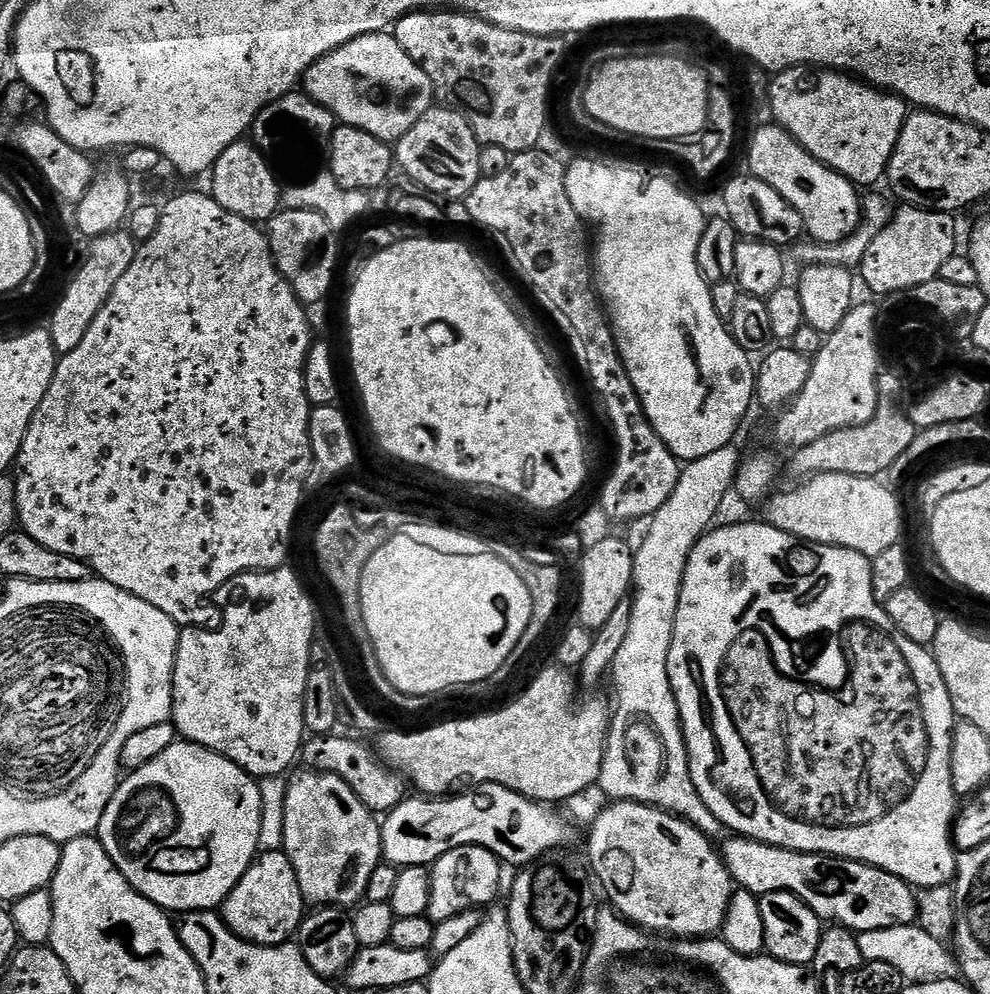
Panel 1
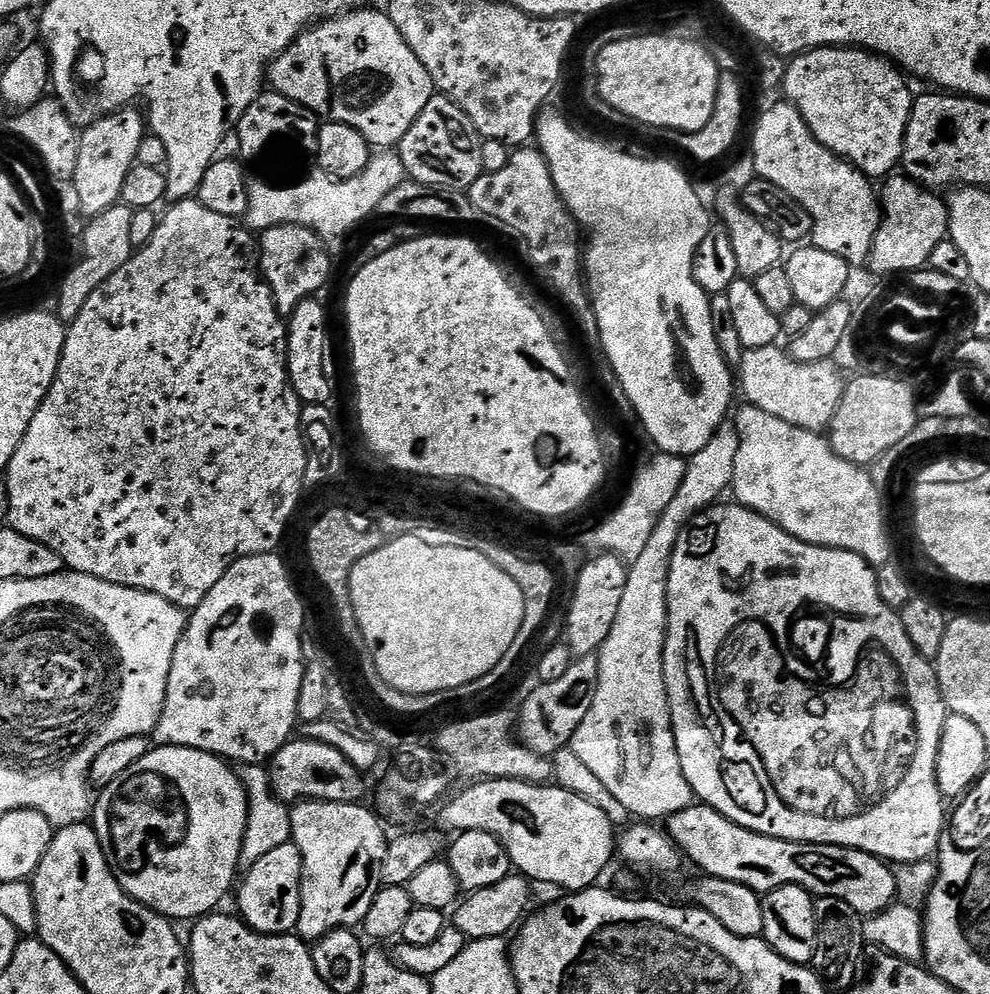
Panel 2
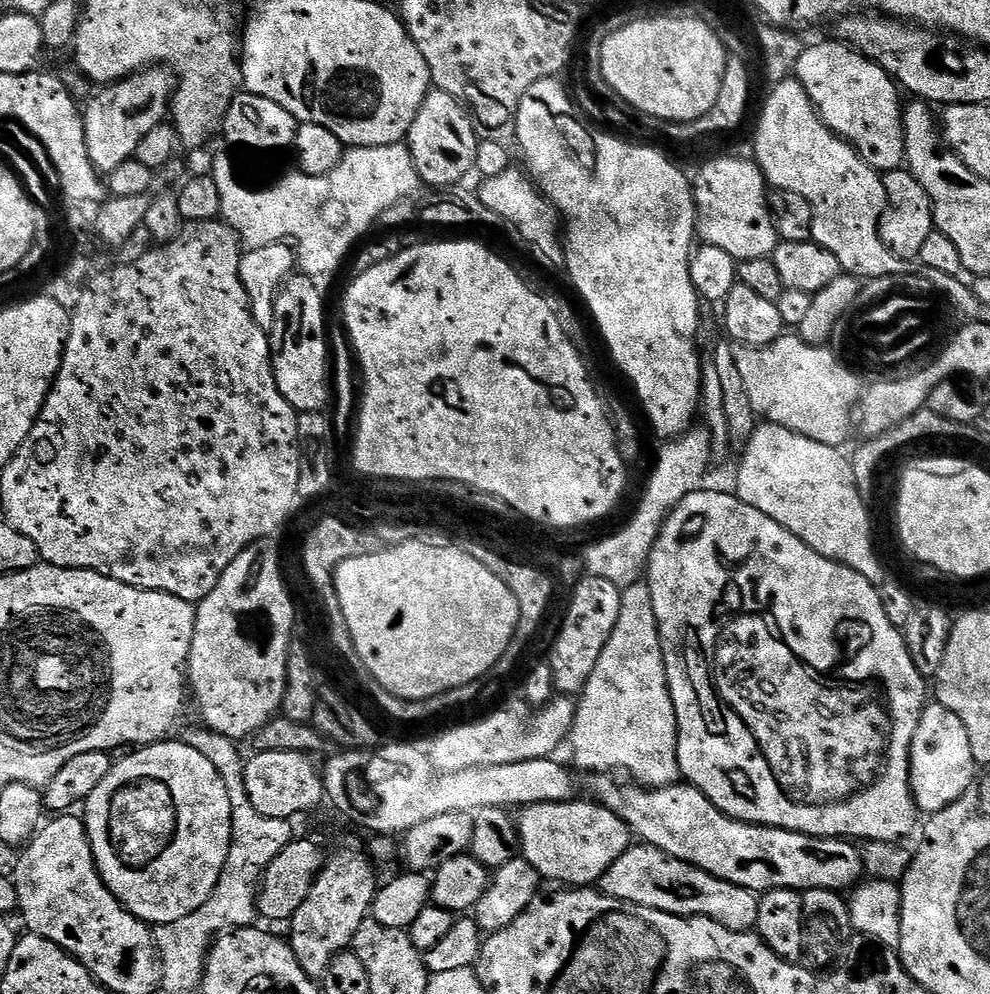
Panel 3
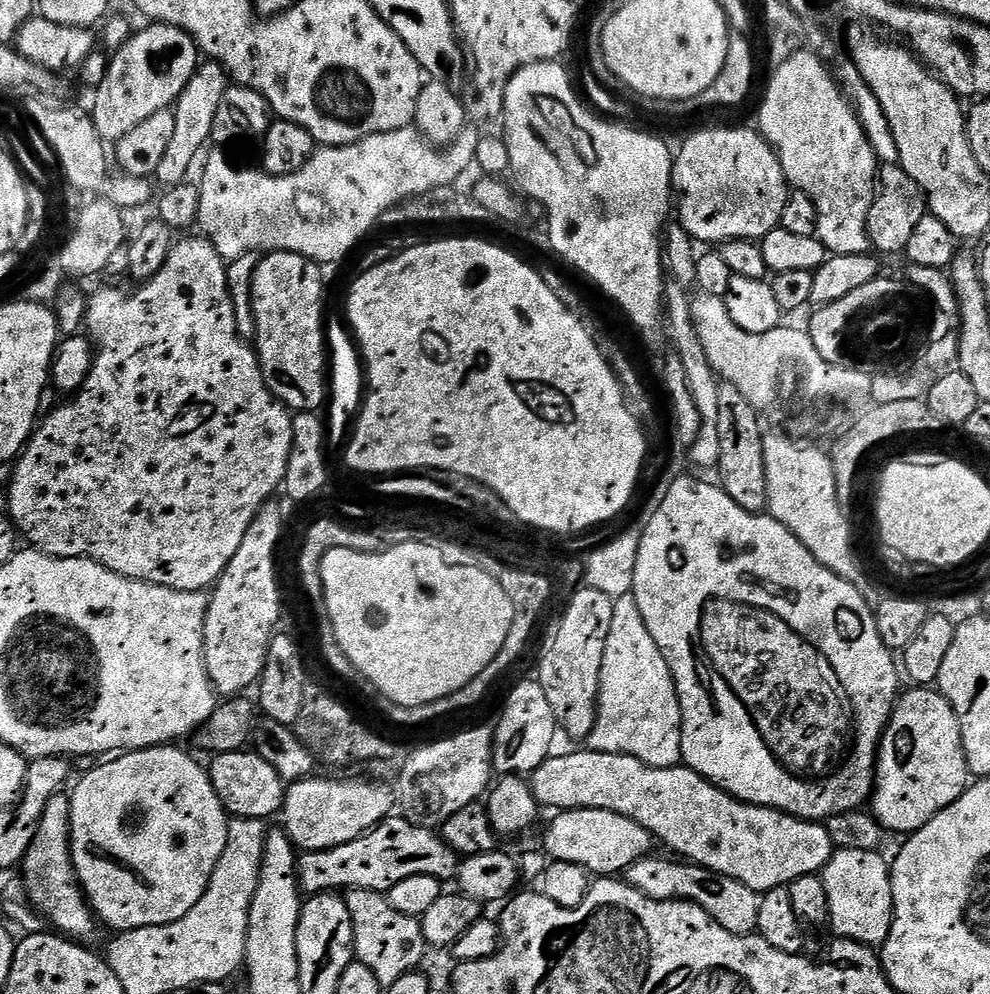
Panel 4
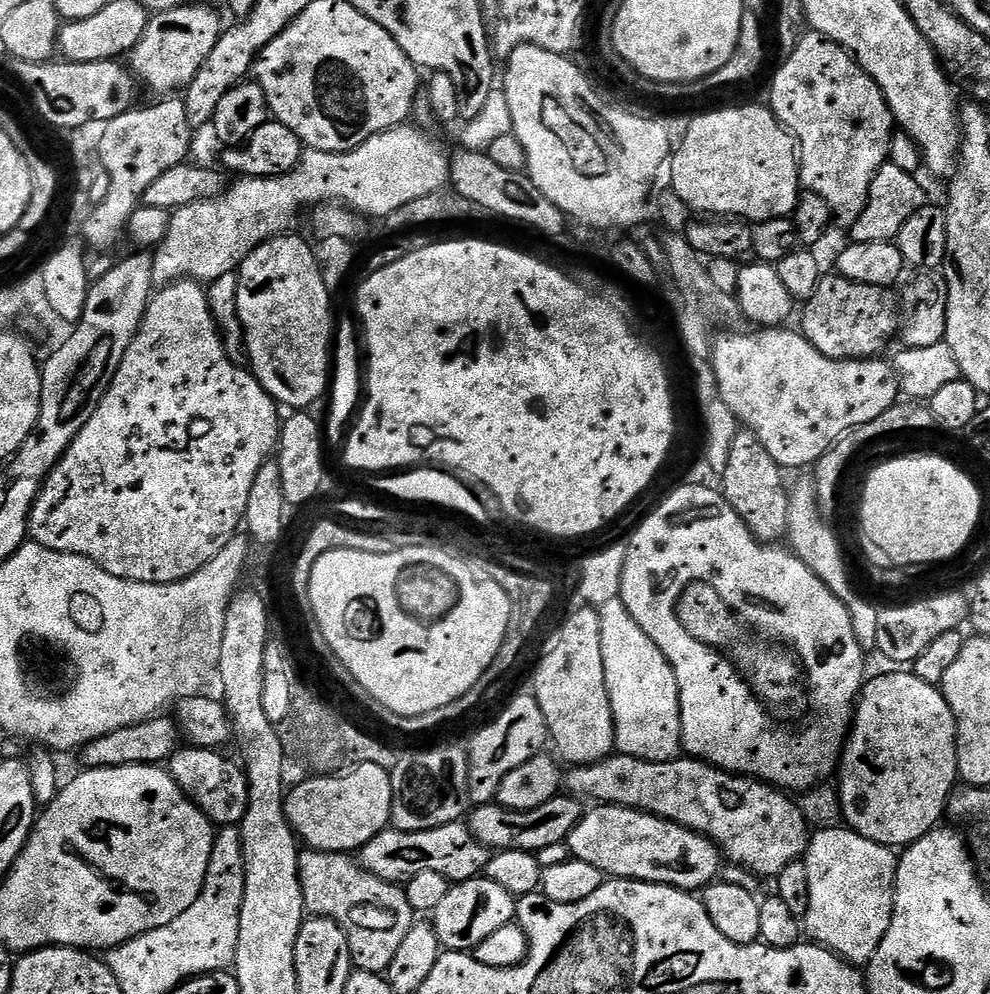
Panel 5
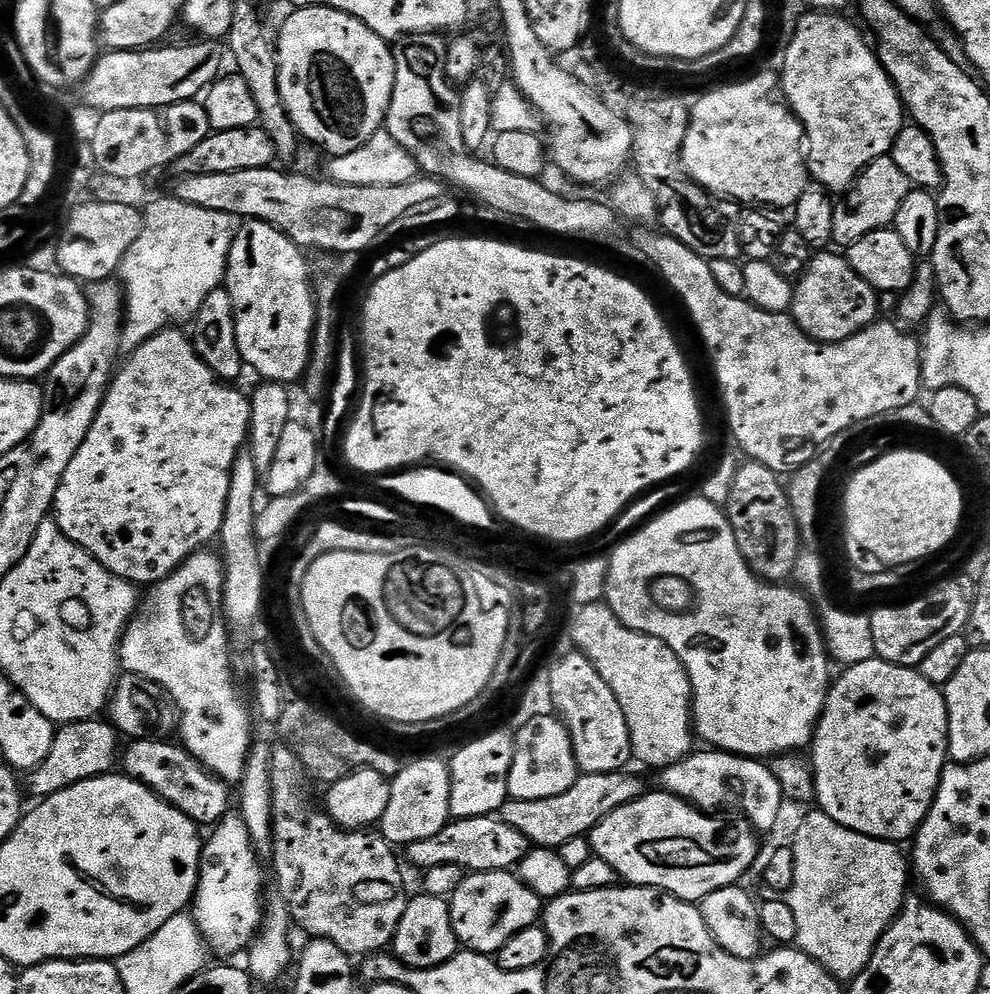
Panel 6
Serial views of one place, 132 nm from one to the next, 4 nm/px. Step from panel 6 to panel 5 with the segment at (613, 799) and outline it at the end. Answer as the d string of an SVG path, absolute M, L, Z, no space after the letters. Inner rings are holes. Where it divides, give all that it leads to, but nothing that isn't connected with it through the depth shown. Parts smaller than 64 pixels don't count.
M561 794L534 806L534 810L510 810L495 802L477 804L467 813L468 829L490 850L522 850L523 852L541 852L546 846L558 846L567 841L569 834L578 826L584 816L585 805L571 794Z

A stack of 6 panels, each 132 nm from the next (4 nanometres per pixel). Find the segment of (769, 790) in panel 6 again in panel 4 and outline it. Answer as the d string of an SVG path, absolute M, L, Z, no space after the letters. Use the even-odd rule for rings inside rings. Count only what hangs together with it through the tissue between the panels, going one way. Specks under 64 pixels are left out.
M583 751L568 752L565 756L553 754L531 773L532 792L536 795L536 801L545 809L593 808L622 814L641 824L659 843L661 840L666 847L673 848L677 857L700 864L718 874L726 874L726 878L734 878L761 894L793 884L803 876L823 873L825 866L832 860L834 845L823 823L800 820L776 808L742 802L687 766L655 768L633 756Z

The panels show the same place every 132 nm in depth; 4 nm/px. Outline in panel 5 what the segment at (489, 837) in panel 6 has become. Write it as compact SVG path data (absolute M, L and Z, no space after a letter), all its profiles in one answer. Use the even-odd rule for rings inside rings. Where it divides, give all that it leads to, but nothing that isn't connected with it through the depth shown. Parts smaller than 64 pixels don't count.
M464 822L438 826L430 830L418 830L417 832L403 832L388 826L359 850L358 859L365 870L382 878L387 884L403 885L414 874L422 874L422 870L435 870L437 874L442 874L452 884L461 884L467 880L477 879L487 869L490 849L474 836L468 829L467 823Z

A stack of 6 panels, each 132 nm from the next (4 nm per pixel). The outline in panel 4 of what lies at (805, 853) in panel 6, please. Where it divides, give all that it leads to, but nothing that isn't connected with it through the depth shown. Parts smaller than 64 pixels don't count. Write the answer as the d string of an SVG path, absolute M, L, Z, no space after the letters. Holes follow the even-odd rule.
M836 848L831 862L825 866L822 879L830 902L830 928L836 931L837 937L880 946L890 934L892 911L896 909L892 897L892 870L889 861L884 861L880 855L879 851Z

